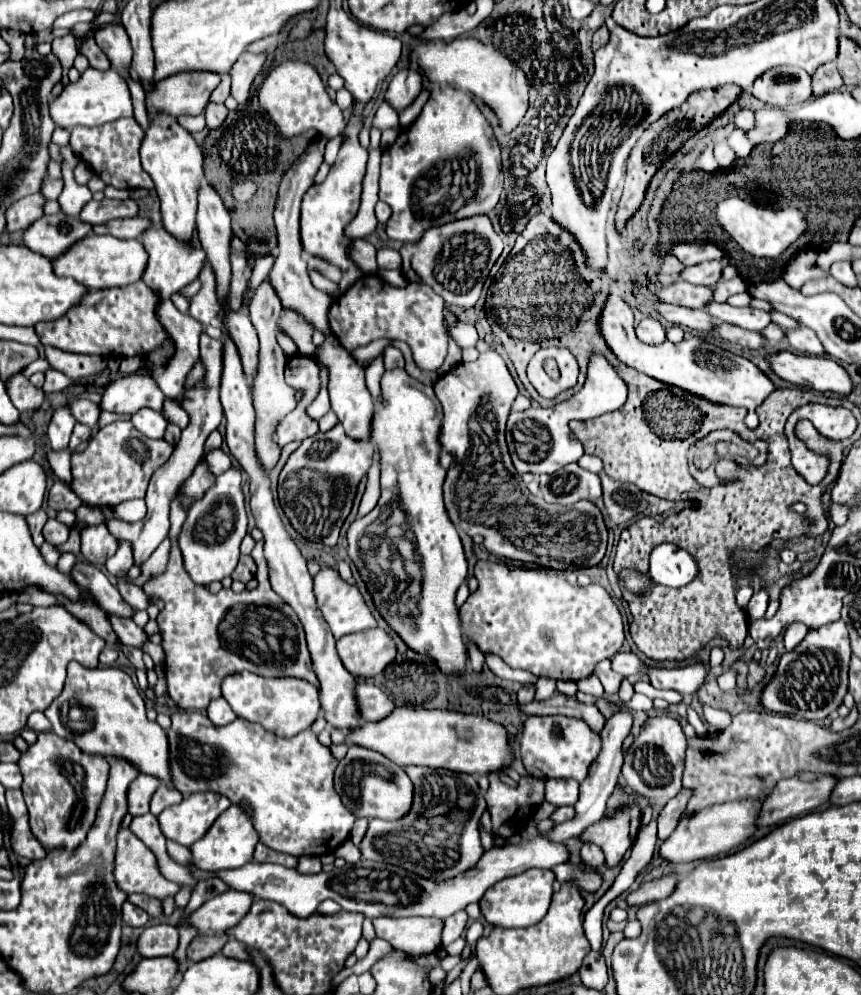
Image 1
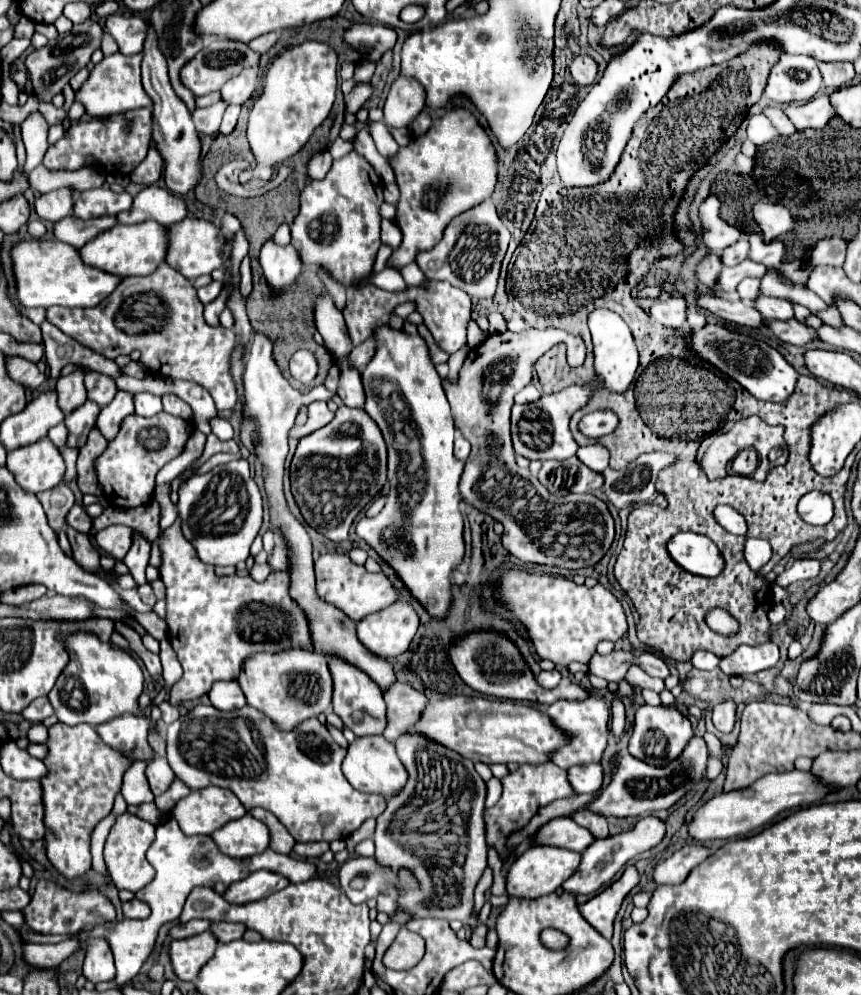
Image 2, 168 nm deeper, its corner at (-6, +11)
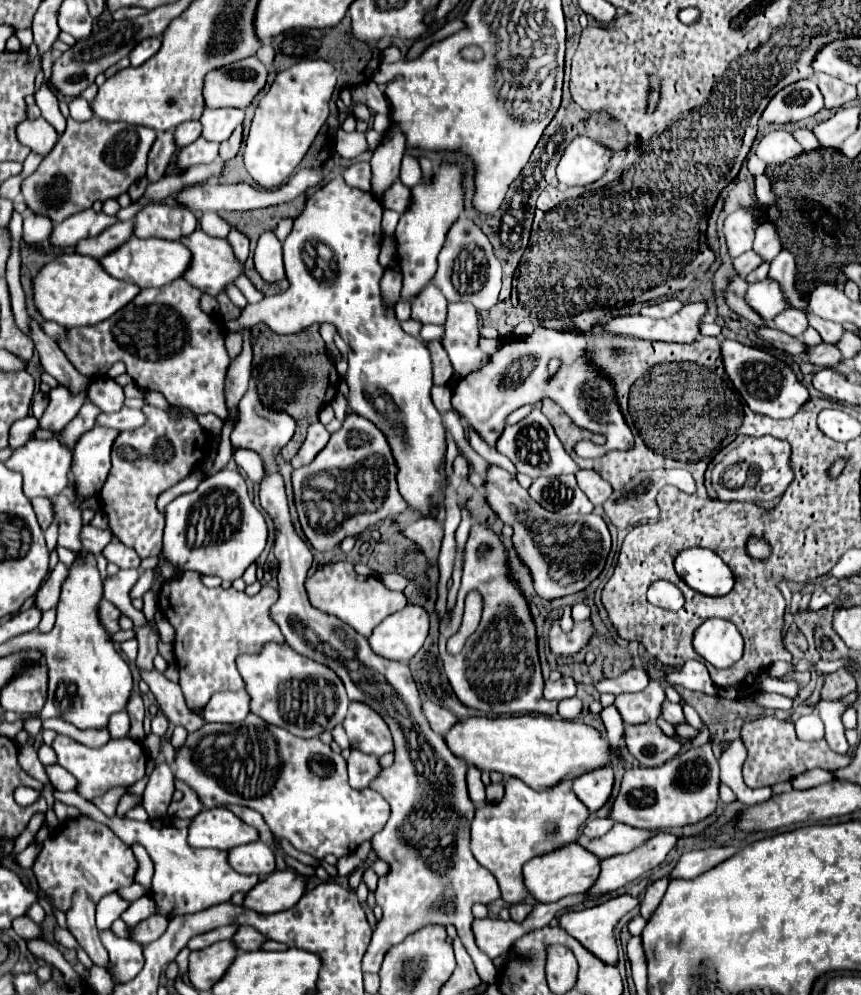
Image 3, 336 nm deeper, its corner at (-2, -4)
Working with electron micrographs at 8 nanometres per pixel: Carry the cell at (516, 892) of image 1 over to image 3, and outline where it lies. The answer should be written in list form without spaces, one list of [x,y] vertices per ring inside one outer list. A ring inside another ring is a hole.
[[[568,844],[562,846],[550,854],[544,854],[540,858],[532,858],[524,866],[524,882],[530,890],[530,896],[534,896],[540,902],[558,902],[572,894],[584,894],[594,886],[594,880],[598,880],[602,858],[592,856],[582,848],[580,844]]]

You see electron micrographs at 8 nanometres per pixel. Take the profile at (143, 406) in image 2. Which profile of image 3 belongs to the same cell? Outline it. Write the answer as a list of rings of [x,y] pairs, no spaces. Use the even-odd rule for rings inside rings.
[[[122,408],[118,412],[112,412],[112,414],[100,414],[98,420],[96,420],[100,426],[106,426],[106,428],[114,428],[114,430],[134,430],[138,426],[142,426],[146,422],[146,416],[142,414],[142,410],[130,410],[130,408]]]

